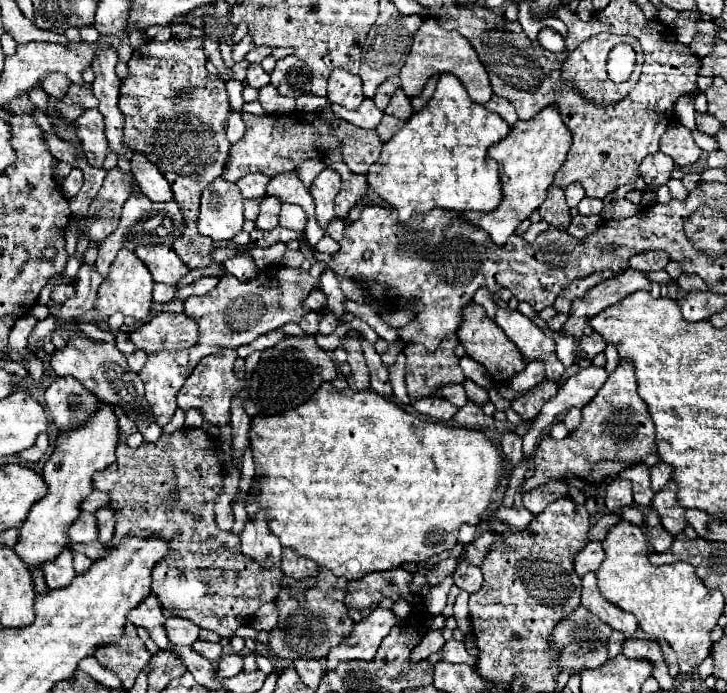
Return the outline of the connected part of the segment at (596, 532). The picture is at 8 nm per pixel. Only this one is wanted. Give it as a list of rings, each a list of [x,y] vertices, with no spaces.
[[[609,513],[609,515],[603,515],[603,517],[599,517],[595,523],[593,523],[593,527],[591,527],[591,537],[589,539],[595,539],[595,541],[603,541],[605,537],[607,537],[607,533],[609,533],[609,529],[615,525],[615,523],[619,523],[621,521],[621,517],[619,515],[615,515],[615,513]]]

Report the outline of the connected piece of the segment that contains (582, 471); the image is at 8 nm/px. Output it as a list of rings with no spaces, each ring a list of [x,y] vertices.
[[[621,359],[593,401],[583,407],[581,425],[563,441],[553,441],[551,435],[541,439],[535,453],[535,475],[525,479],[521,495],[553,479],[565,479],[569,473],[587,483],[603,483],[609,477],[617,477],[623,469],[641,463],[647,455],[657,455],[653,421],[637,393],[633,363]]]

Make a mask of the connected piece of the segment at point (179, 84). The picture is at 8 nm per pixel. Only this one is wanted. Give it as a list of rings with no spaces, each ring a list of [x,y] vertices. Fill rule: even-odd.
[[[189,37],[189,39],[171,39],[167,43],[159,41],[147,41],[137,51],[133,51],[133,57],[129,59],[129,75],[121,81],[119,91],[119,109],[125,113],[125,145],[131,149],[143,153],[149,161],[153,161],[169,181],[175,201],[181,205],[181,211],[185,215],[185,231],[181,239],[173,243],[175,253],[179,259],[190,269],[203,268],[213,263],[221,266],[221,262],[214,261],[211,253],[215,249],[213,241],[209,237],[203,237],[197,233],[197,213],[199,213],[199,197],[205,185],[209,181],[217,179],[229,159],[229,141],[225,137],[225,125],[229,117],[229,95],[225,89],[225,81],[211,75],[205,69],[207,57],[203,53],[203,41],[201,37]]]

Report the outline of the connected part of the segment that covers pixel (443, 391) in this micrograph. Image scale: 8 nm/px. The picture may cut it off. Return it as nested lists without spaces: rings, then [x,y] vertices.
[[[443,385],[443,387],[439,387],[439,389],[435,389],[437,391],[437,395],[441,395],[441,397],[445,397],[447,401],[451,401],[453,405],[463,405],[465,401],[467,401],[467,395],[465,395],[465,389],[463,389],[463,385]]]

